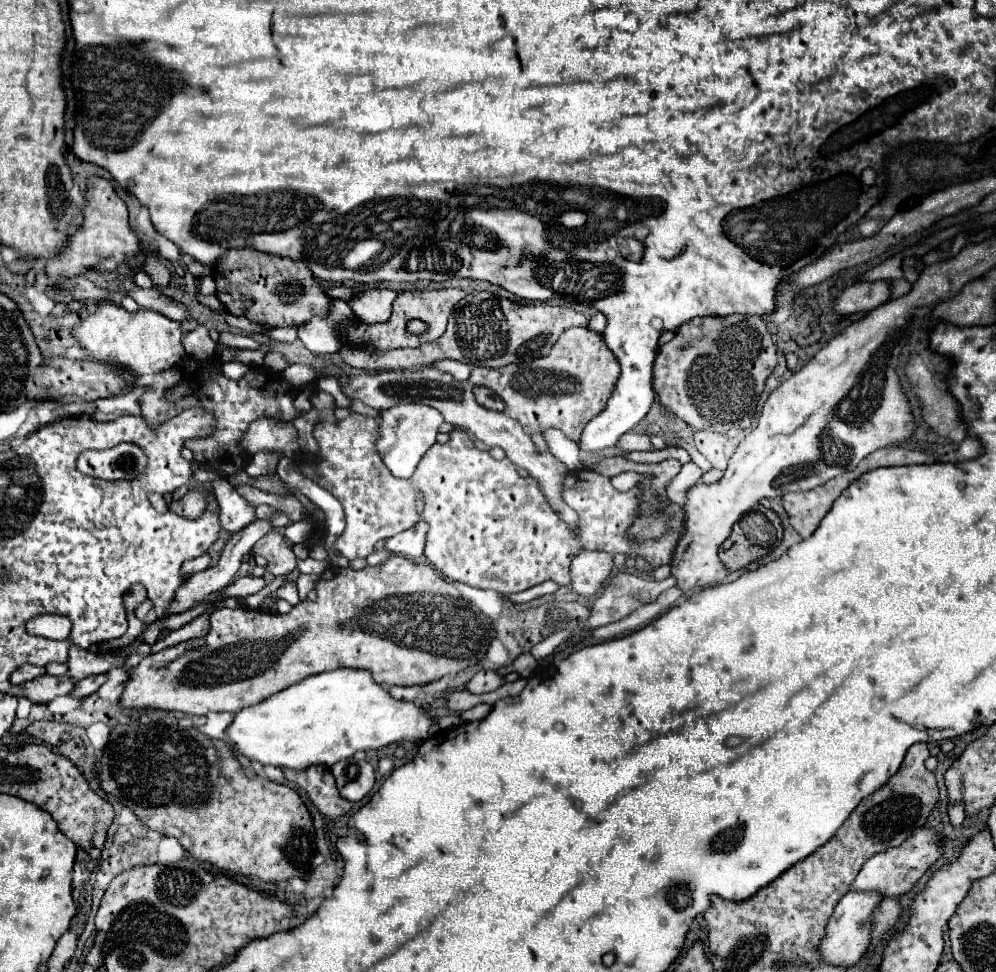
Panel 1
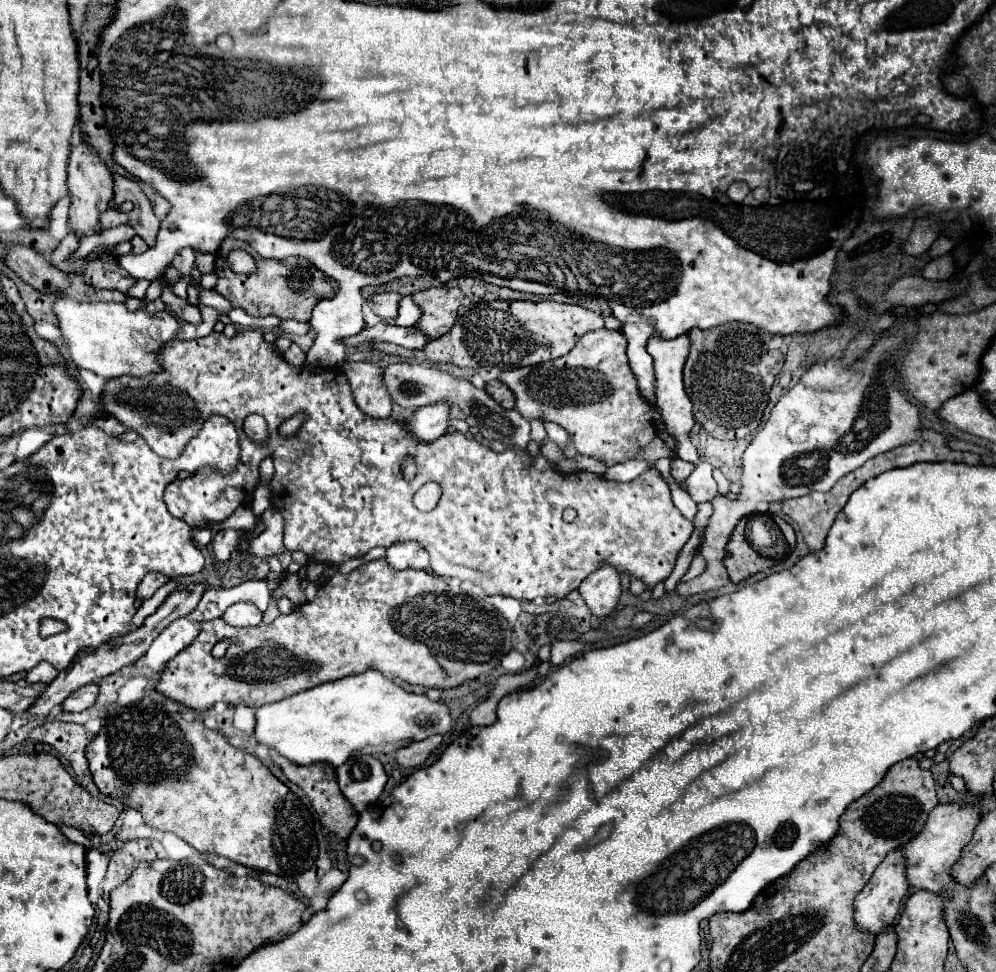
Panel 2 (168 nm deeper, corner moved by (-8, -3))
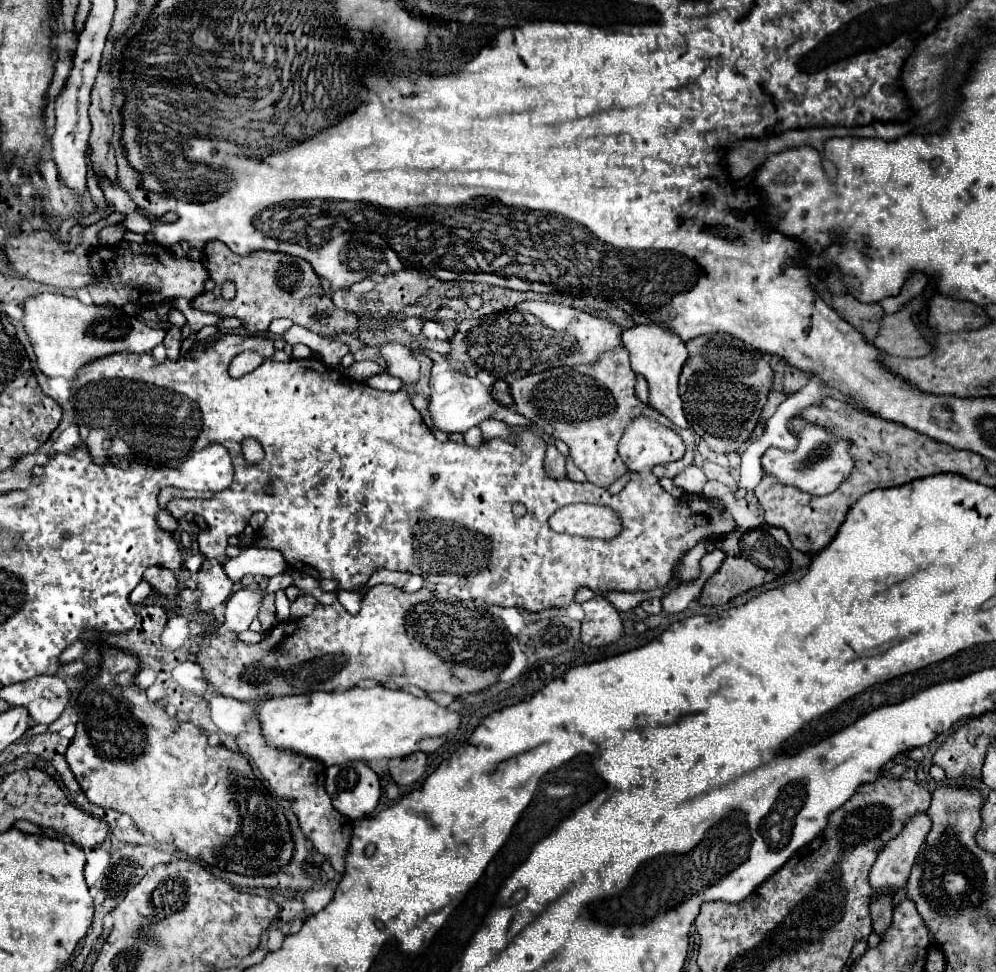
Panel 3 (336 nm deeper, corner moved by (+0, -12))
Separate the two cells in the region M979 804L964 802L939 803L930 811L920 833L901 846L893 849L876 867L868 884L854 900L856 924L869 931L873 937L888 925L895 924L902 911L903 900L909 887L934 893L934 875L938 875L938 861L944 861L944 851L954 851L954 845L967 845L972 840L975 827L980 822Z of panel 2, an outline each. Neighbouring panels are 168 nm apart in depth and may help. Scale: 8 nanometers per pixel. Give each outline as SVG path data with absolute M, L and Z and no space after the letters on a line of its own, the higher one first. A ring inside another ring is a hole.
M964 802L939 803L930 811L926 824L920 833L901 846L905 855L908 883L918 890L934 893L934 875L938 875L938 861L944 861L944 851L954 851L954 845L967 845L972 840L975 827L980 822L979 804Z
M901 848L893 849L876 867L868 884L854 900L854 918L858 927L864 931L869 931L875 937L888 925L895 924L900 911L902 911L903 900L909 887L911 885L908 883L905 855L902 854Z

